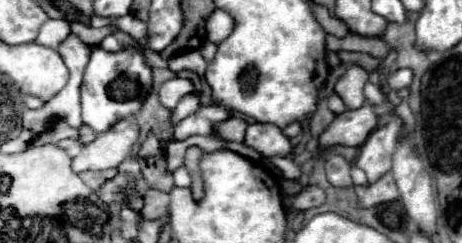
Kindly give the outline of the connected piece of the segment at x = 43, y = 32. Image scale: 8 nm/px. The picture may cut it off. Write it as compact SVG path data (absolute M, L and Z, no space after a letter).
M48 19L40 27L36 43L44 45L44 47L50 47L50 49L56 49L68 35L70 35L68 21L64 21L64 19Z

